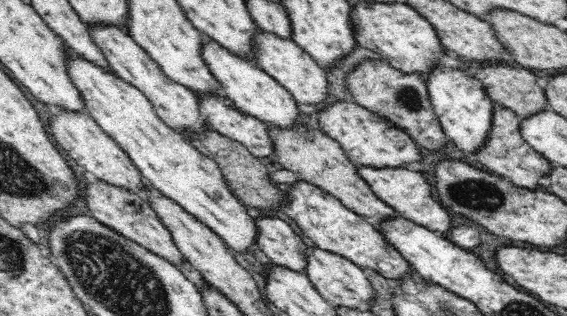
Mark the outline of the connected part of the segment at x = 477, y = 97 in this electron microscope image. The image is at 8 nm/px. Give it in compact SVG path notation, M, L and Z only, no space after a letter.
M434 66L427 76L426 87L434 113L438 116L445 135L464 153L477 154L487 141L494 103L484 91L482 82L467 75L463 68Z

